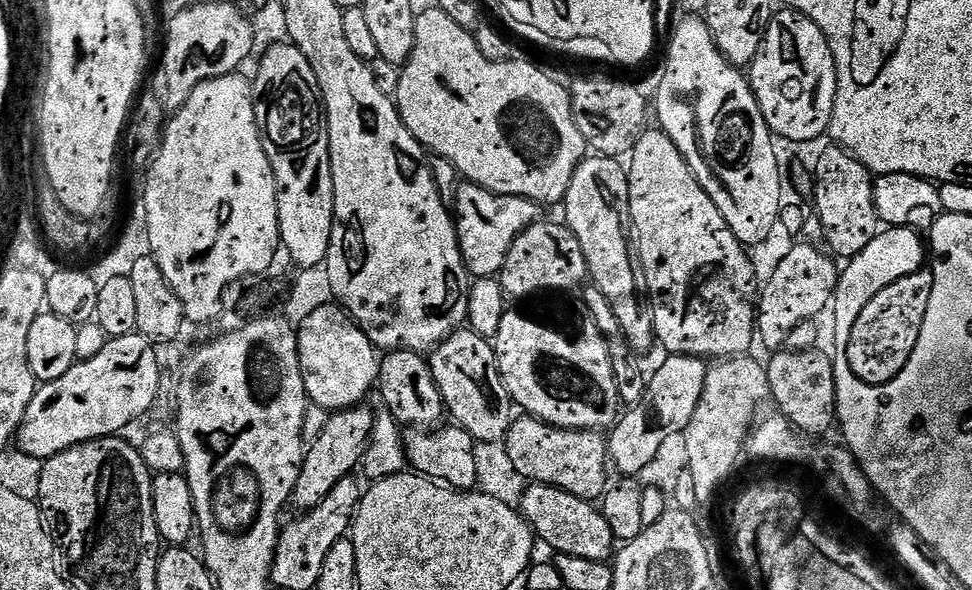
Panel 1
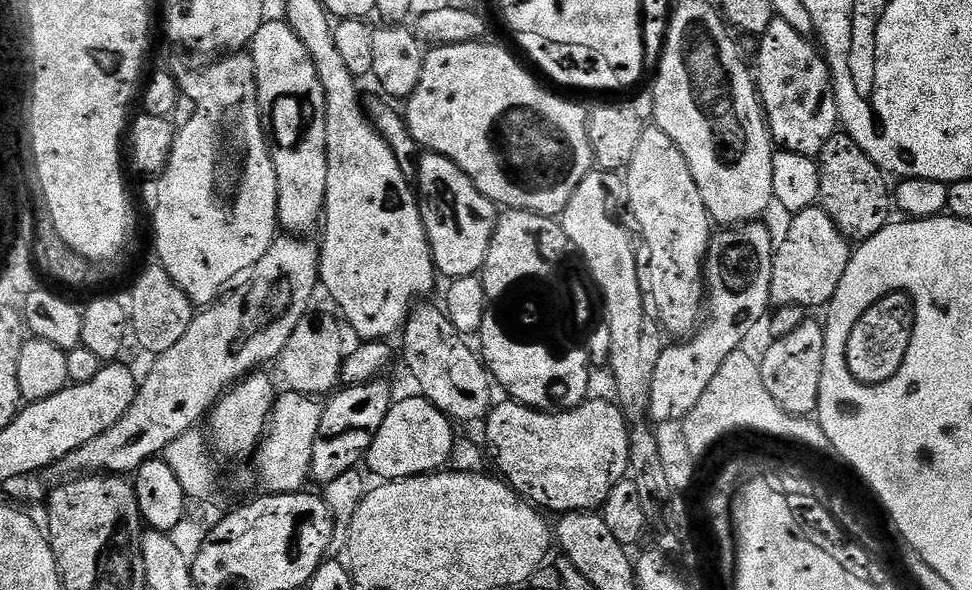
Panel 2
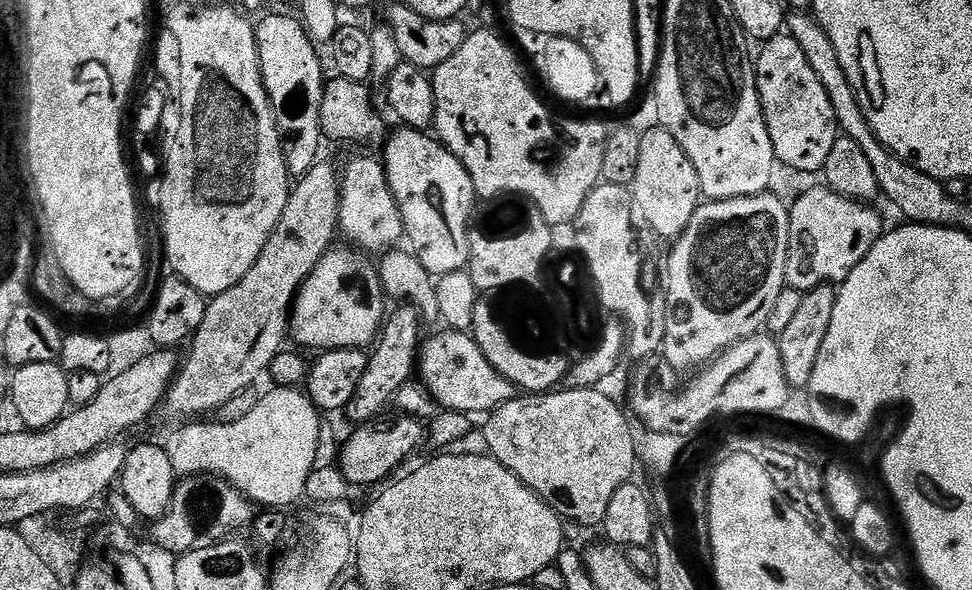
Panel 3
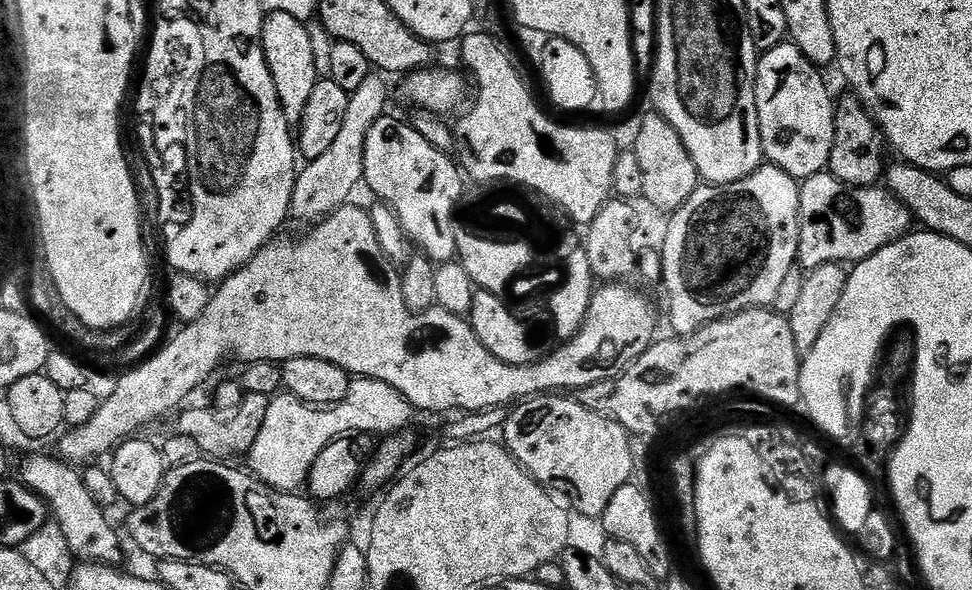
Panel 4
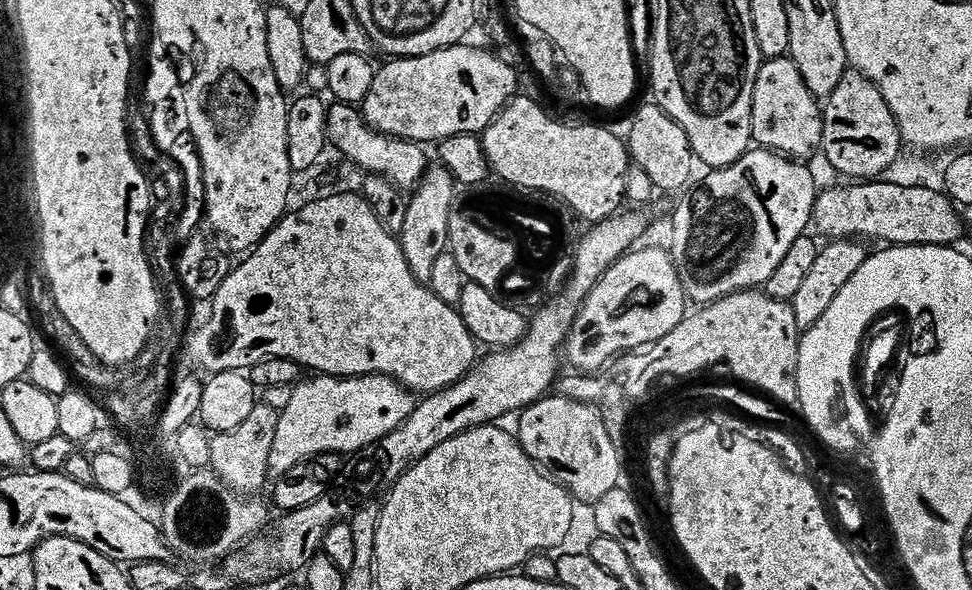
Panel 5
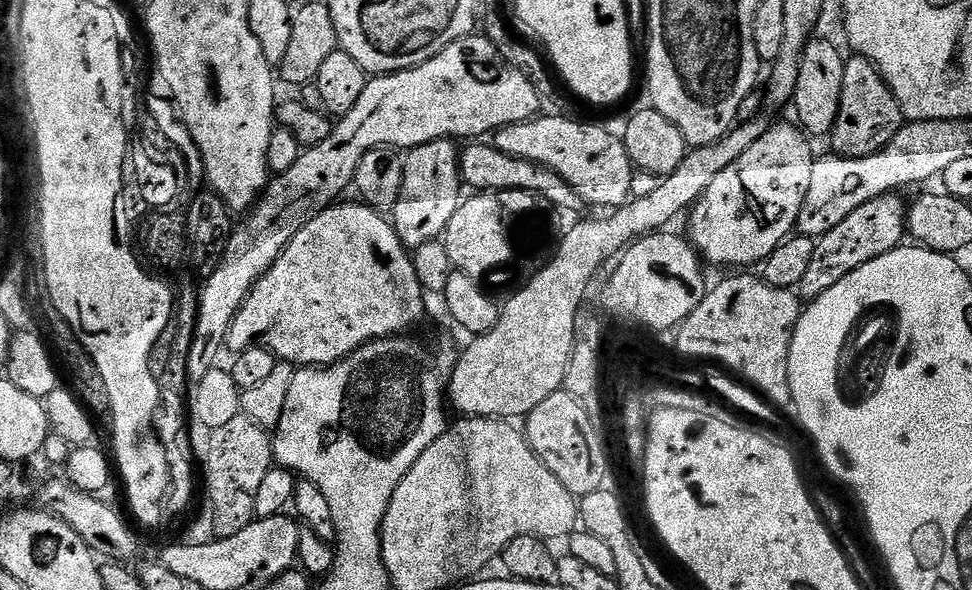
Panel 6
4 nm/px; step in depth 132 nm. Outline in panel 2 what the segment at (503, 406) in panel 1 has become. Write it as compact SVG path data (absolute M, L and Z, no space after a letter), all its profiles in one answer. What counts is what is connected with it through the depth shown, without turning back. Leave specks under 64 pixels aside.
M420 302L408 314L404 323L404 364L410 375L416 379L419 391L436 407L448 416L449 420L483 421L494 407L492 388L494 381L487 364L472 348L467 339L450 322L443 307L436 308L432 302Z

